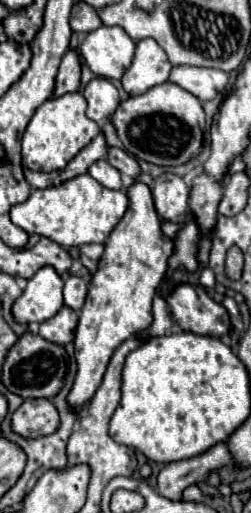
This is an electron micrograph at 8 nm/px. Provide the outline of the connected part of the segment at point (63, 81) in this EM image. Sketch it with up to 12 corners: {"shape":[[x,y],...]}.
{"shape":[[68,50],[62,58],[52,98],[80,86],[80,56]]}

